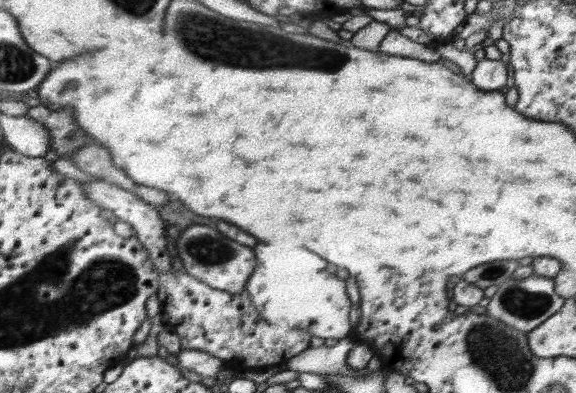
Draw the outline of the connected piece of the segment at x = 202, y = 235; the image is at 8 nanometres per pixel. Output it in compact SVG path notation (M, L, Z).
M206 225L187 227L184 233L180 234L176 249L186 273L202 280L214 289L230 291L233 294L245 290L248 278L260 265L254 257L253 249L224 237L220 231Z

